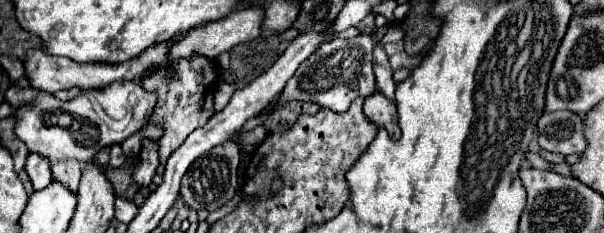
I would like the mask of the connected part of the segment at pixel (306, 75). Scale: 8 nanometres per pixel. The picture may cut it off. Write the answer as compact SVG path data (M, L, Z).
M381 33L357 35L353 39L333 39L329 43L323 43L315 51L315 55L311 55L299 65L295 75L289 79L287 87L283 89L279 103L274 109L261 114L261 117L249 119L240 132L233 136L233 139L237 140L241 133L251 131L261 125L281 103L287 103L287 101L311 101L335 113L343 113L349 109L355 97L369 97L371 93L375 93L377 87L375 87L375 75L373 75L373 47L377 39L381 39Z

